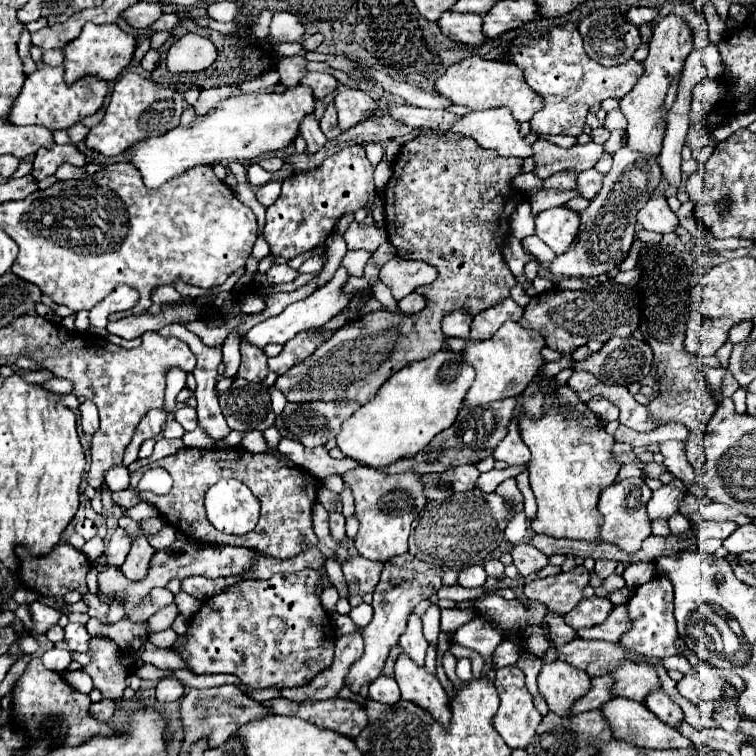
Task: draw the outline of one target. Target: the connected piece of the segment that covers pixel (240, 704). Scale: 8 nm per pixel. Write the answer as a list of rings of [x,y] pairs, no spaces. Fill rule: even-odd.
[[[217,686],[217,688],[207,688],[207,690],[191,688],[181,700],[181,718],[183,718],[183,726],[185,726],[185,740],[183,740],[181,754],[187,754],[191,744],[201,740],[203,736],[209,736],[209,746],[221,746],[241,726],[261,720],[269,714],[271,712],[267,712],[263,702],[249,698],[237,686]]]

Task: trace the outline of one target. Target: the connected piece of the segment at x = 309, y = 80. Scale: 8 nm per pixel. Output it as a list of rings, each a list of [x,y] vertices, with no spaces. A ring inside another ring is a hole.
[[[309,72],[301,80],[301,84],[309,86],[313,90],[315,98],[325,98],[325,96],[329,96],[337,88],[339,82],[331,74],[327,74],[327,72]]]

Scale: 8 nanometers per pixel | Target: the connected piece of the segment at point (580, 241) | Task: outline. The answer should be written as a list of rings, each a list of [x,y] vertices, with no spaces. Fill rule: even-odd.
[[[623,144],[613,154],[613,170],[605,174],[601,192],[591,200],[589,208],[581,212],[581,232],[573,242],[573,248],[565,252],[565,256],[557,256],[549,270],[559,276],[575,276],[575,278],[589,278],[589,276],[603,276],[611,268],[619,266],[631,244],[635,234],[637,212],[645,206],[651,192],[661,180],[661,168],[655,156],[643,156],[639,152],[631,152],[627,144]]]

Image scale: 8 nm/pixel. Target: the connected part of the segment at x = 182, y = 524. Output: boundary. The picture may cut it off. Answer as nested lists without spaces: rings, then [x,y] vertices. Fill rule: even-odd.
[[[235,446],[229,450],[197,450],[197,448],[183,448],[181,452],[167,456],[163,460],[157,460],[153,464],[147,464],[135,472],[131,472],[131,484],[139,484],[141,476],[153,468],[161,466],[165,468],[173,478],[173,488],[165,496],[157,496],[153,492],[139,492],[139,496],[133,490],[121,490],[113,492],[113,502],[125,508],[135,506],[137,502],[147,502],[159,510],[161,516],[165,516],[167,524],[171,524],[175,530],[183,532],[187,538],[197,540],[201,544],[219,544],[219,546],[245,546],[251,550],[265,552],[275,558],[293,558],[301,554],[303,550],[317,544],[317,536],[313,532],[311,524],[311,510],[317,502],[317,492],[321,488],[321,480],[313,474],[287,466],[281,462],[283,454],[251,454],[243,448]],[[221,478],[233,478],[249,486],[253,496],[261,502],[261,516],[255,526],[255,530],[243,534],[243,536],[231,536],[219,532],[205,514],[205,492],[219,482]]]

